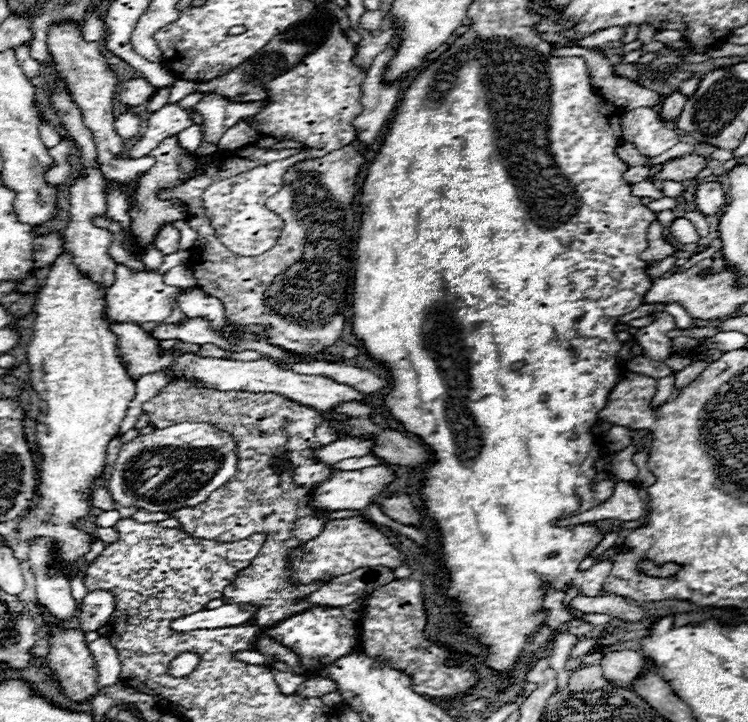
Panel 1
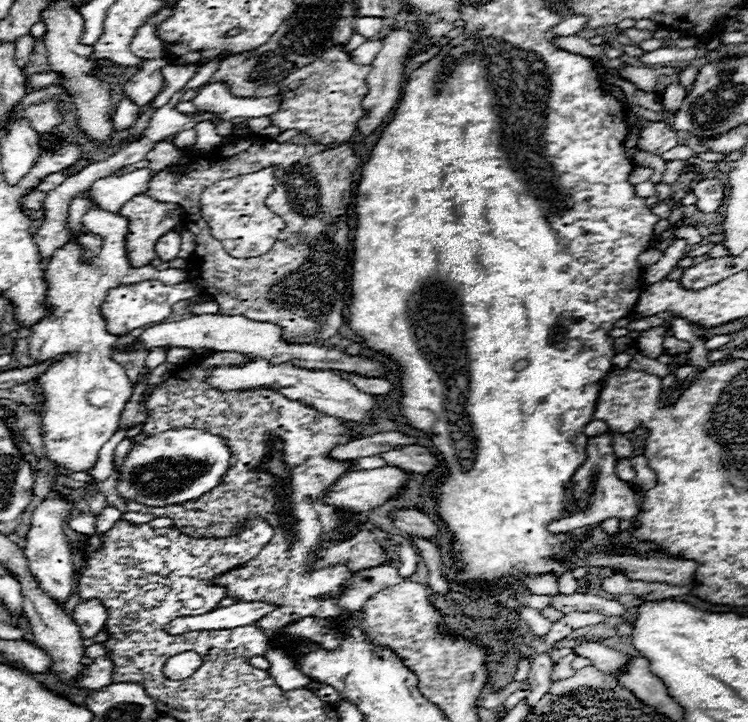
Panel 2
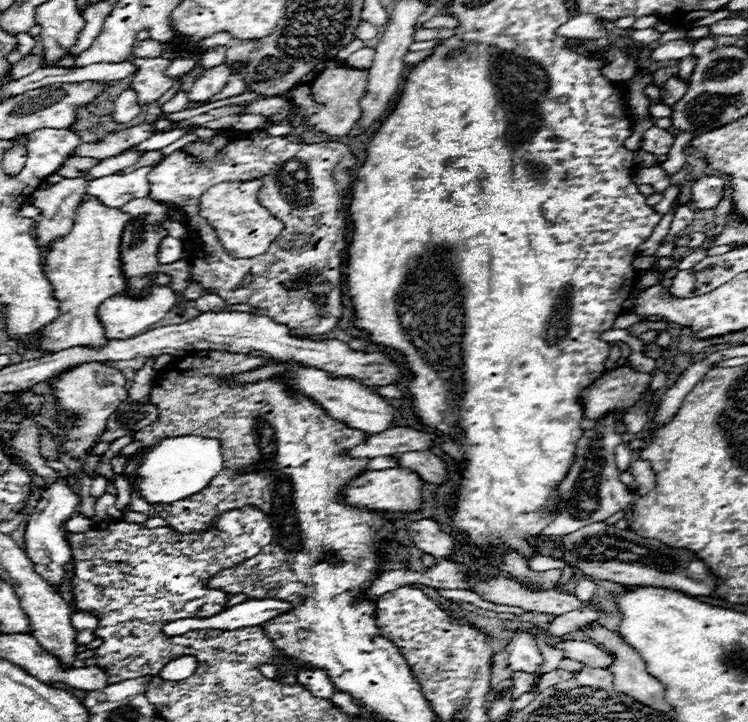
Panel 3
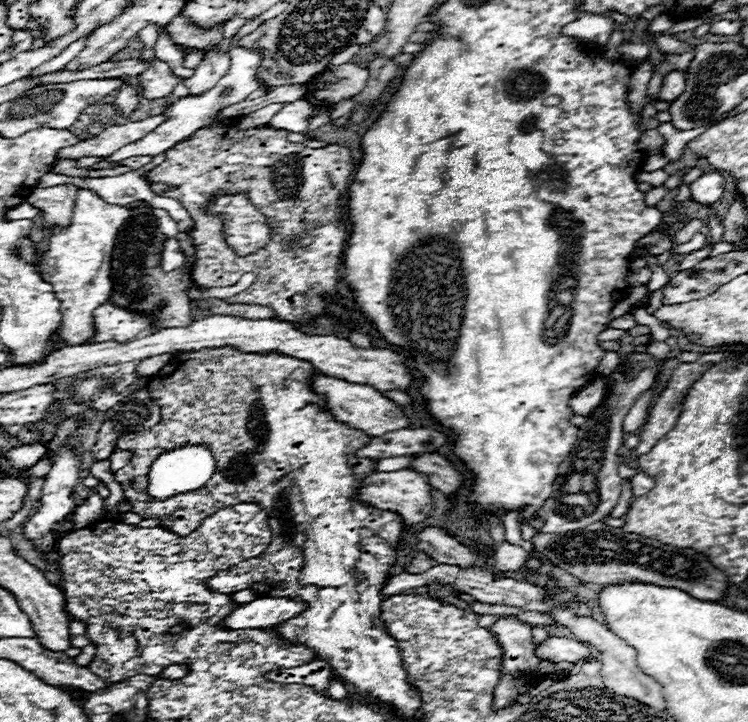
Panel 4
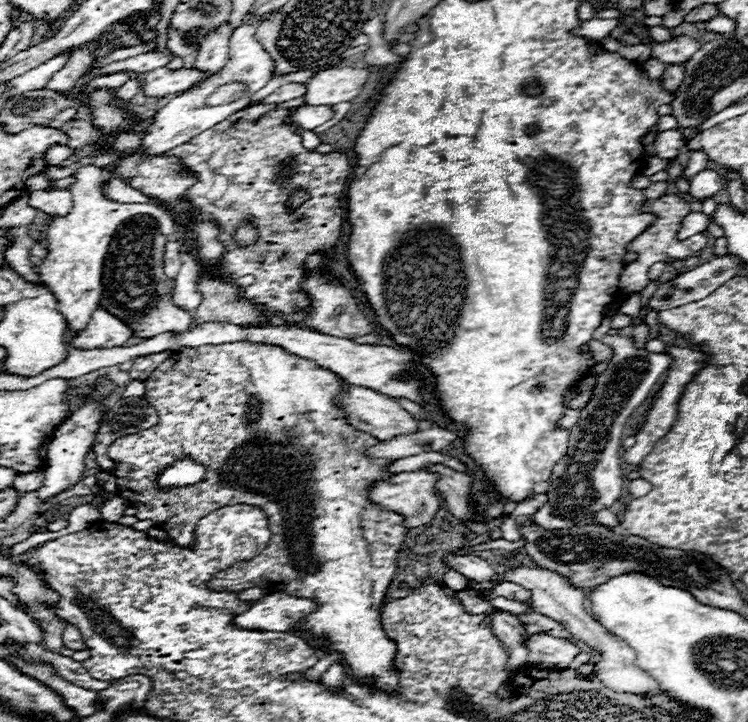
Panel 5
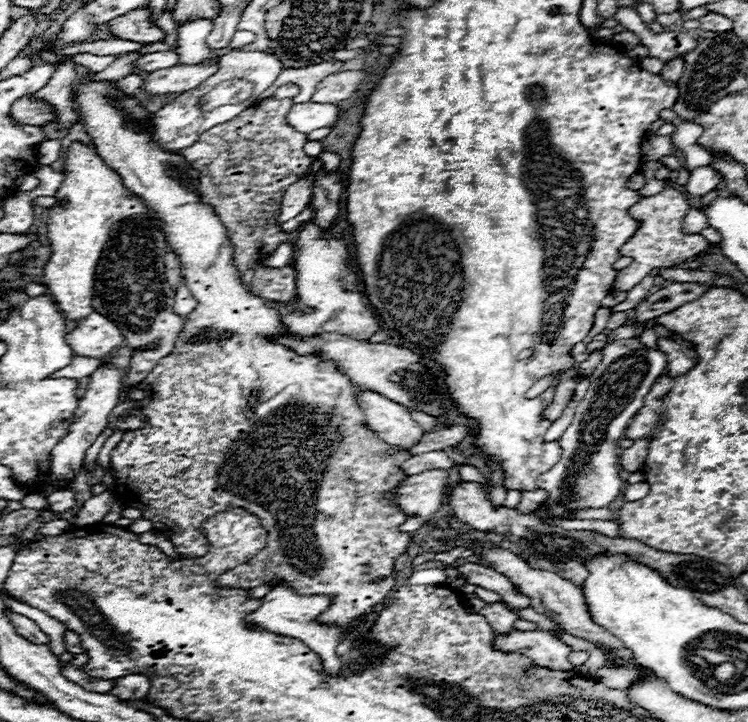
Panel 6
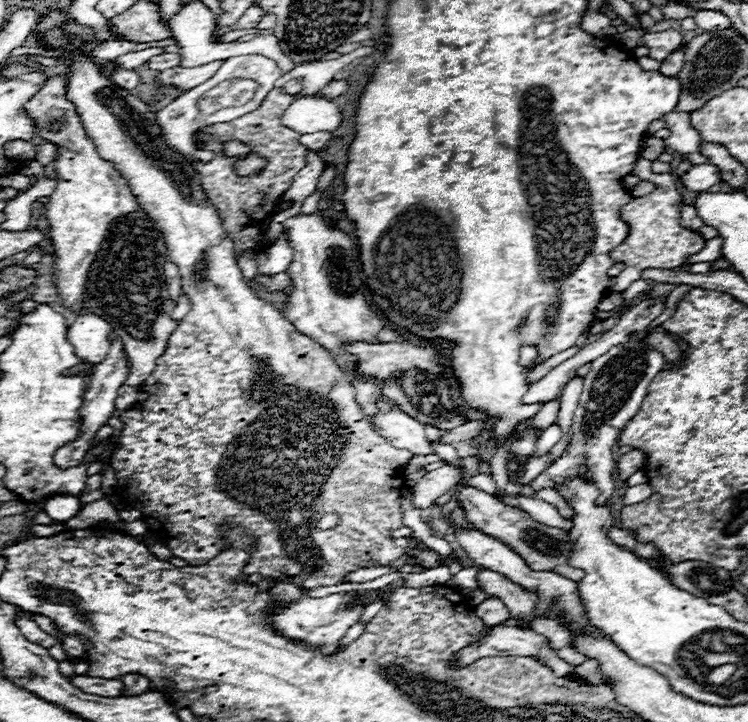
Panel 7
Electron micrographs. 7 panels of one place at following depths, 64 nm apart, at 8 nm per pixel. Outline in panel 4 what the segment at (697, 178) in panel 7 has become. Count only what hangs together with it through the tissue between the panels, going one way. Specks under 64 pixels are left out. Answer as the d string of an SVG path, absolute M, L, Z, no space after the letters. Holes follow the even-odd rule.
M718 172L702 174L696 182L690 184L692 200L702 206L712 206L716 200L720 200L724 192L724 178Z

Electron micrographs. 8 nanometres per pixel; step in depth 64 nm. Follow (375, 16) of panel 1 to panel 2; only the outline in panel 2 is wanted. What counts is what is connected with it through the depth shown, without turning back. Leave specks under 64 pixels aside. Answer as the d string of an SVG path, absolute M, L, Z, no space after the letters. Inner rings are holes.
M364 16L364 18L356 18L354 22L354 30L366 38L376 36L382 30L382 18L374 18L374 16Z

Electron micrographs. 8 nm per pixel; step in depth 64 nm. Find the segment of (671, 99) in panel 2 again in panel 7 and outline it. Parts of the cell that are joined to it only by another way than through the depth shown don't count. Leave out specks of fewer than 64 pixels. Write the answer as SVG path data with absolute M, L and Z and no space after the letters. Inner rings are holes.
M676 50L676 52L672 52L672 54L662 62L660 72L662 72L664 76L678 76L678 72L682 70L682 66L684 66L684 50Z

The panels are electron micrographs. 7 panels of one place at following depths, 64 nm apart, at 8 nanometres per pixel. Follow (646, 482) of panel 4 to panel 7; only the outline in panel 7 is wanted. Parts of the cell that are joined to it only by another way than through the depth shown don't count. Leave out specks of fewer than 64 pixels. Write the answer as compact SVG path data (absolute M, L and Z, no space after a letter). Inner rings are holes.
M638 484L638 486L630 486L626 488L626 494L624 494L624 504L636 504L636 502L642 502L646 500L648 496L652 494L652 488L650 484Z

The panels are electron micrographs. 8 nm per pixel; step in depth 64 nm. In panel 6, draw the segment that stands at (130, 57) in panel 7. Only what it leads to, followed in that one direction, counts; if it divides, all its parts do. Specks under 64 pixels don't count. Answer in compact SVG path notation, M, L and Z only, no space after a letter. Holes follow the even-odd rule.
M126 54L122 58L118 58L116 62L112 62L106 70L102 70L98 76L98 80L106 80L106 82L118 82L122 80L124 76L132 74L132 62L136 60L138 56L136 54Z

